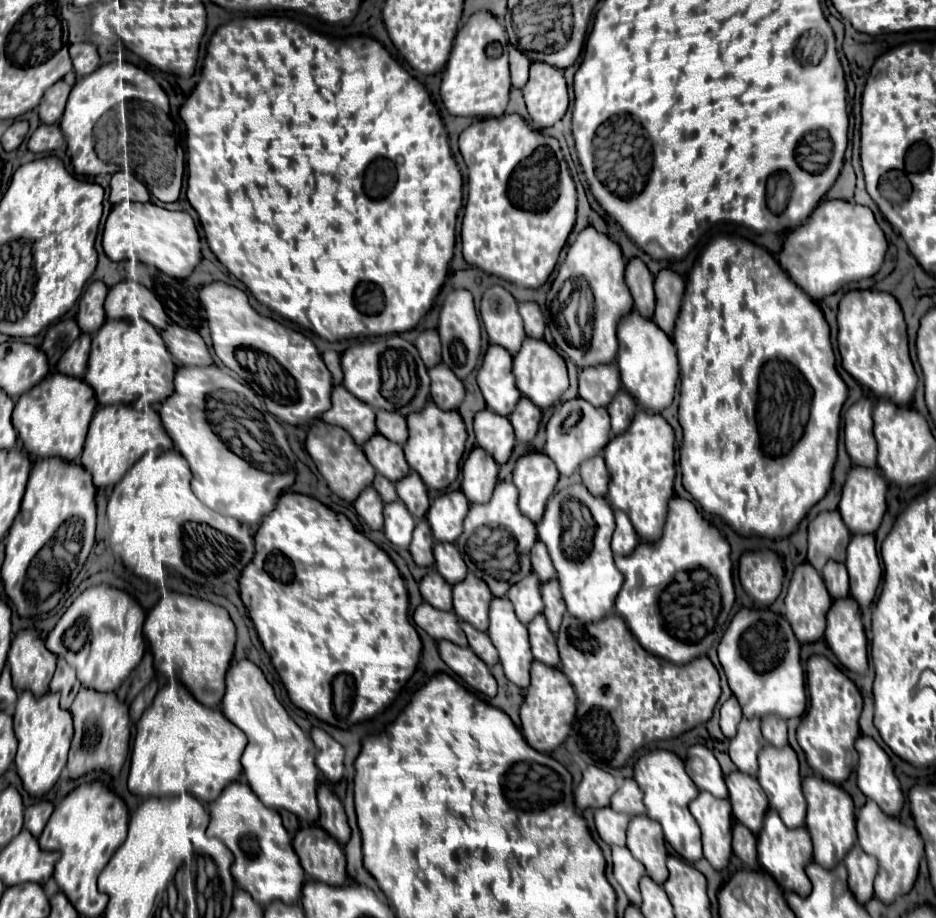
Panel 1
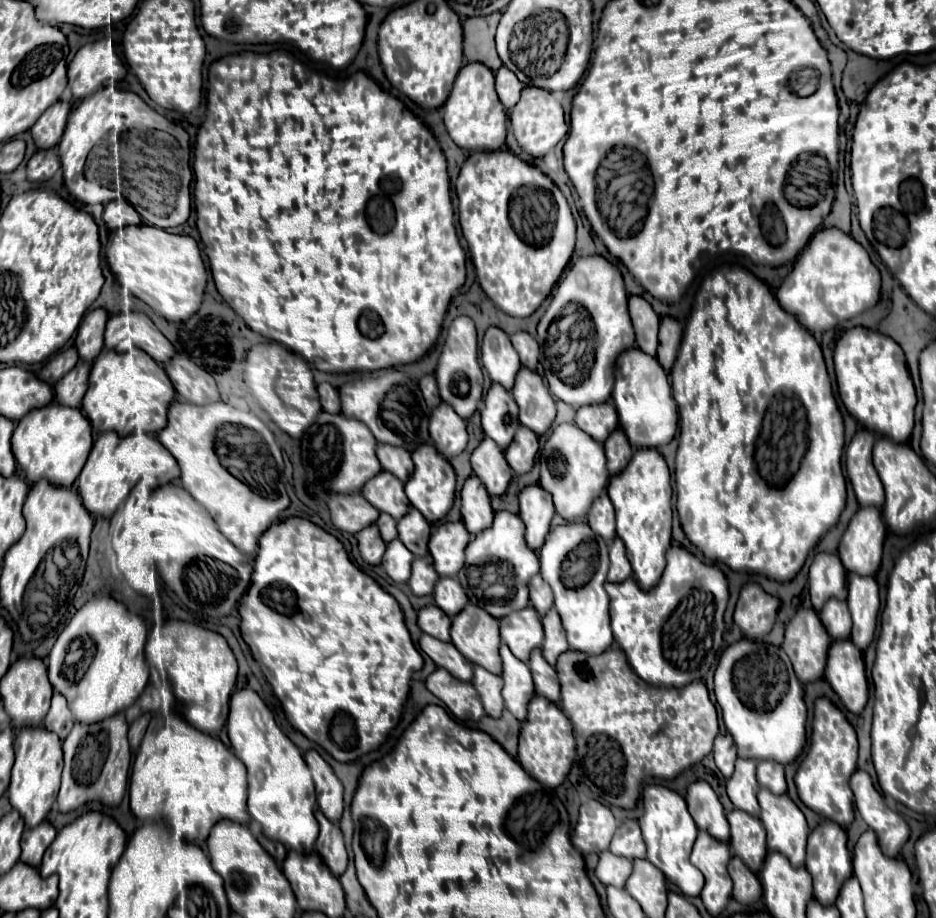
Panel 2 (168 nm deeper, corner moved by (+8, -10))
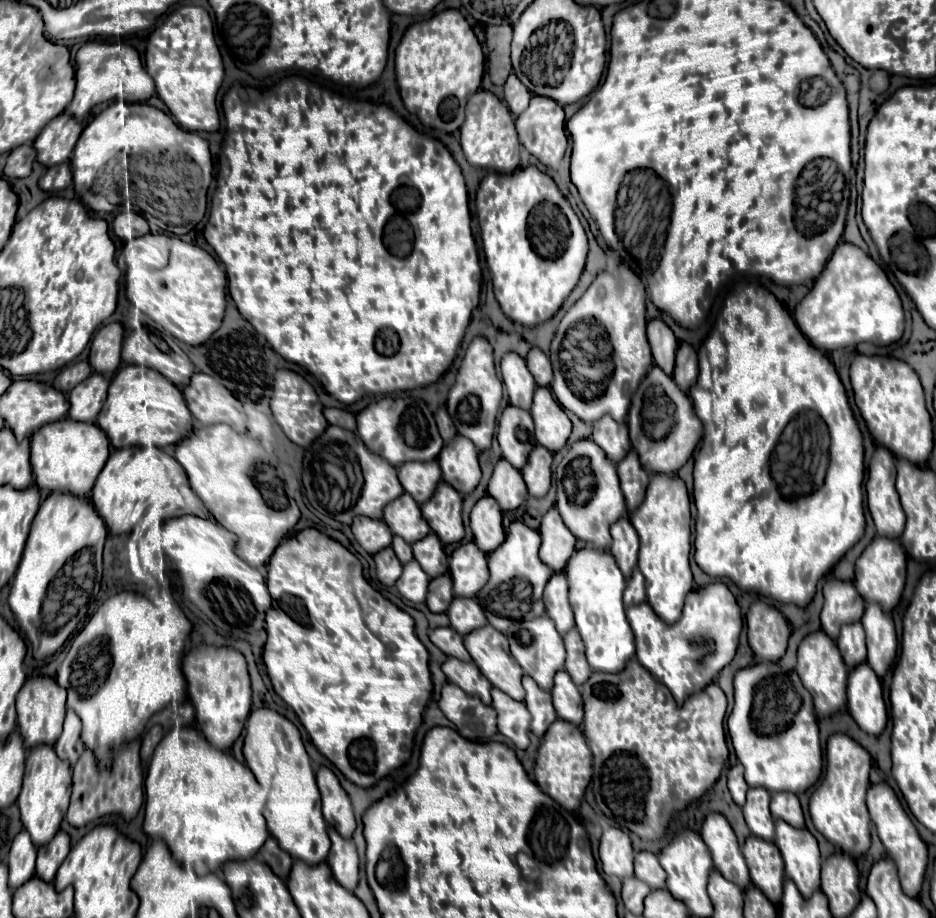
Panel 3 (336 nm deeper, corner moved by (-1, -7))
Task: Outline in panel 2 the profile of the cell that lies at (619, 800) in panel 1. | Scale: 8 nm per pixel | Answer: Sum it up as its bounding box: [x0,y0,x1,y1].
[611,821,645,861]

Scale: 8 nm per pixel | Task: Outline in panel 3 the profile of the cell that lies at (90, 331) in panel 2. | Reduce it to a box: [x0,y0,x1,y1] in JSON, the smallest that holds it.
[90,322,124,374]

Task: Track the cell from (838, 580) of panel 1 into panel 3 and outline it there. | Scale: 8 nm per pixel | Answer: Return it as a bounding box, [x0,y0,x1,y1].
[836,622,866,668]

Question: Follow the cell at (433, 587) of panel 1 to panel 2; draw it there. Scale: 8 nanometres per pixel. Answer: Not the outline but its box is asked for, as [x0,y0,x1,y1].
[419,605,451,643]

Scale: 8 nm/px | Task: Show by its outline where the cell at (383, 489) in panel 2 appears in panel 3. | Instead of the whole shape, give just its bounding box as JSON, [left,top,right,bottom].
[382,492,430,542]

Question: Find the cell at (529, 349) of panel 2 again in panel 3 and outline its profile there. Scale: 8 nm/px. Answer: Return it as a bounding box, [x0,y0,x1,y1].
[526,348,552,386]

